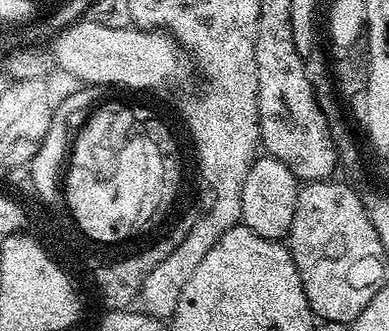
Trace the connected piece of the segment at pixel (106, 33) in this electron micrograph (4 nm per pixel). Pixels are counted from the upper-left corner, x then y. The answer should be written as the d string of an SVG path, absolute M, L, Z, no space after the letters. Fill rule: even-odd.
M81 18L59 33L52 44L55 63L76 75L88 86L117 84L120 88L156 90L160 80L182 78L184 65L176 56L180 45L163 30L141 30L135 26L114 30L98 26L91 18Z

